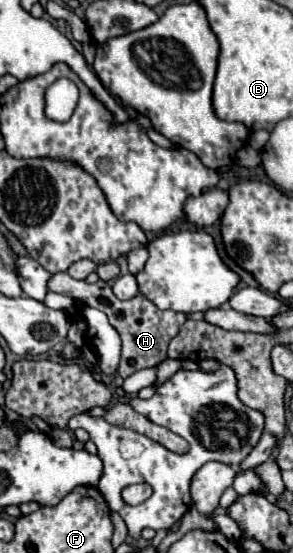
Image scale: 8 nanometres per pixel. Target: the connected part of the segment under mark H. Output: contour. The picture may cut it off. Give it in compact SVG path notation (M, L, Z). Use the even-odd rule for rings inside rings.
M67 272L53 274L53 278L49 280L49 290L57 292L57 294L71 296L75 302L85 302L87 306L97 308L97 310L107 314L109 324L119 332L121 342L123 342L121 364L117 370L117 374L121 378L127 378L127 376L131 376L143 368L159 366L167 358L167 346L169 346L171 338L175 338L179 334L181 326L187 320L187 314L183 314L183 312L171 312L171 310L155 308L155 304L151 304L151 300L147 300L141 294L131 298L131 300L117 300L117 296L113 294L113 290L109 288L107 282L97 280L95 284L87 284L85 280L71 278Z

